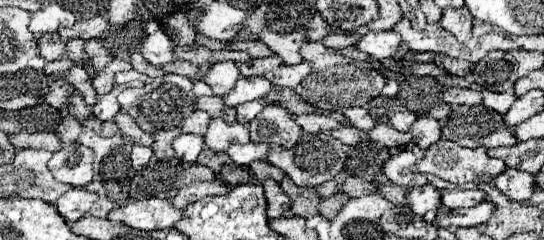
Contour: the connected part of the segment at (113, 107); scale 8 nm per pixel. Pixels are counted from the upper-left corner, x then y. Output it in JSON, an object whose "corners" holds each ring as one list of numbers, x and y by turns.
{"corners":[[114,87,110,93,98,97,96,105,92,105,92,113,100,119,100,121,112,121,114,115,120,111,120,105,116,101,116,97,120,95,120,87]]}

